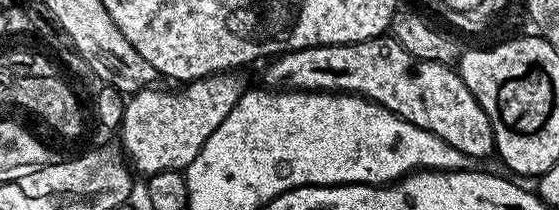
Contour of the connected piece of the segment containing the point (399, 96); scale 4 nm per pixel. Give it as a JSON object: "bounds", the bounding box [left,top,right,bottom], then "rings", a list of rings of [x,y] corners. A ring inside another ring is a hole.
{"bounds":[263,34,496,160],"rings":[[[390,34],[378,35],[360,43],[342,43],[328,47],[306,47],[272,58],[263,71],[264,88],[272,91],[334,91],[361,95],[389,109],[397,117],[437,133],[453,149],[461,149],[468,160],[487,159],[496,154],[493,125],[481,109],[477,97],[465,85],[454,66],[437,61],[421,61],[405,53]]]}

